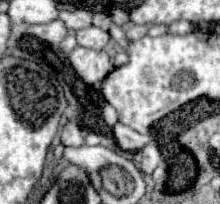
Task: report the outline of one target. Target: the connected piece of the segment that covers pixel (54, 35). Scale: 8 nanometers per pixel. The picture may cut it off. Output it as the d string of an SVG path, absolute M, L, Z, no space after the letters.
M57 19L57 21L47 23L47 25L31 25L27 29L27 35L33 35L33 37L49 43L51 47L55 47L55 45L59 45L65 39L67 27Z

